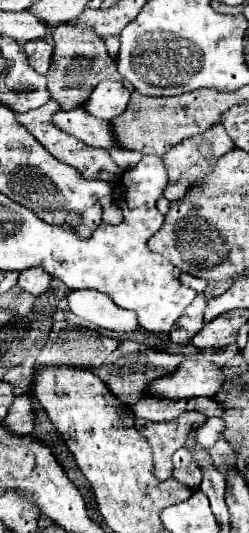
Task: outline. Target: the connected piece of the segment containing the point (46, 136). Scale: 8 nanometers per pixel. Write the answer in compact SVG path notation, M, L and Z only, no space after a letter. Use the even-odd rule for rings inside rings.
M48 102L44 104L40 110L32 110L32 112L24 112L24 114L18 114L16 120L18 124L22 124L48 152L54 154L56 160L60 160L62 164L68 164L68 166L74 166L84 178L98 178L98 180L110 180L110 182L116 182L122 178L122 170L114 164L114 160L110 158L108 150L104 148L92 148L92 146L84 146L84 142L80 142L78 138L72 138L68 134L64 134L62 130L56 130L50 122L52 114L60 112L60 106L56 106L54 102Z

